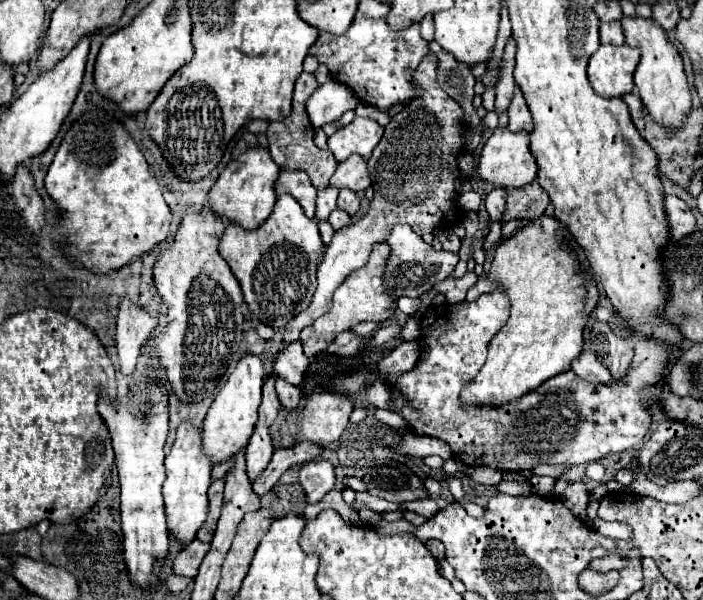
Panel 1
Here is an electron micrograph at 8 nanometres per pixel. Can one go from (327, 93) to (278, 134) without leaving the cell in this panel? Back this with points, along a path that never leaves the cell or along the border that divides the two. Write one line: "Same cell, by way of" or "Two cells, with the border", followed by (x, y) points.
Two cells, with the border (314, 128), (312, 126), (311, 120), (309, 119), (306, 110), (306, 102), (307, 99), (311, 96), (311, 93), (318, 87), (318, 85)

